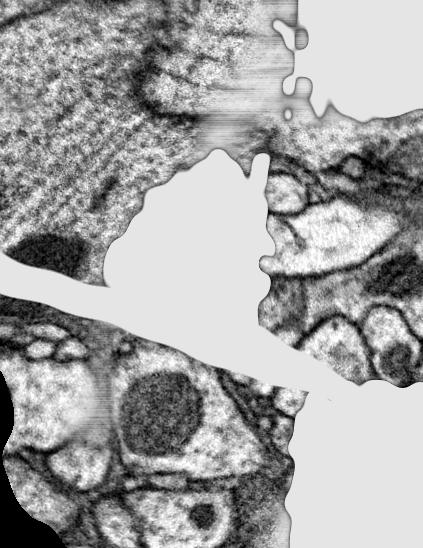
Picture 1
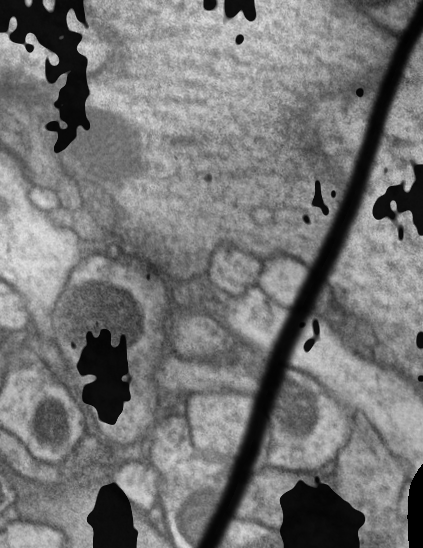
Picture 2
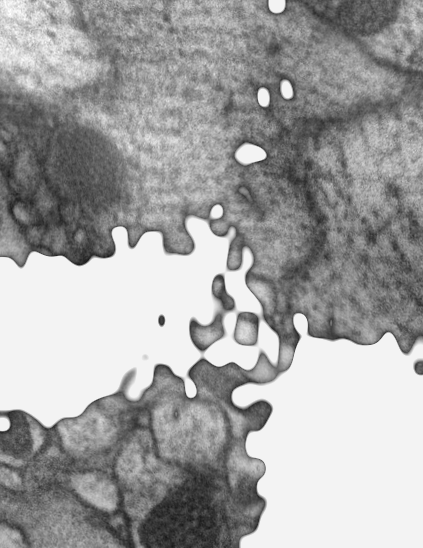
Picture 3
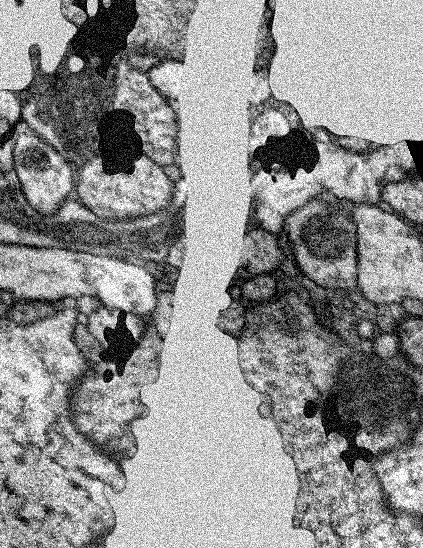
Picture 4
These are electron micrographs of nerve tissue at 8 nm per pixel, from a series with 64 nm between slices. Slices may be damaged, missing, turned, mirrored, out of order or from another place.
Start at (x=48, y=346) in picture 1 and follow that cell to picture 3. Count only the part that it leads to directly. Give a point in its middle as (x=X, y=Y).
(x=24, y=214)

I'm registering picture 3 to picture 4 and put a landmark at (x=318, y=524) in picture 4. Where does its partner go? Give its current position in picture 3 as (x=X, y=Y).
(x=197, y=72)

